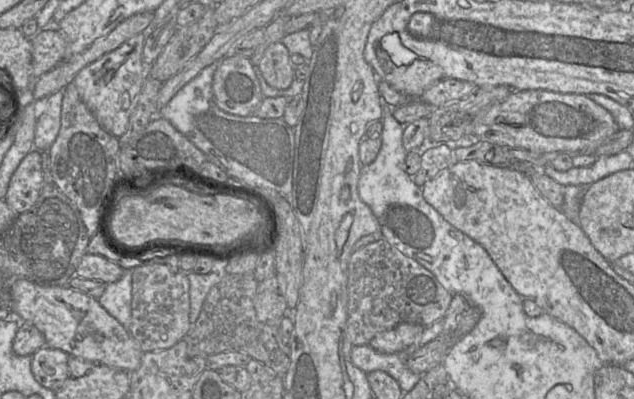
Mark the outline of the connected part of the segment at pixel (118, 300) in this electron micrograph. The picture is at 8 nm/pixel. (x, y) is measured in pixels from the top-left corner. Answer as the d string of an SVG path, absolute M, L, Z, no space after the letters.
M124 270L122 277L106 284L99 304L126 329L131 325L132 271Z

